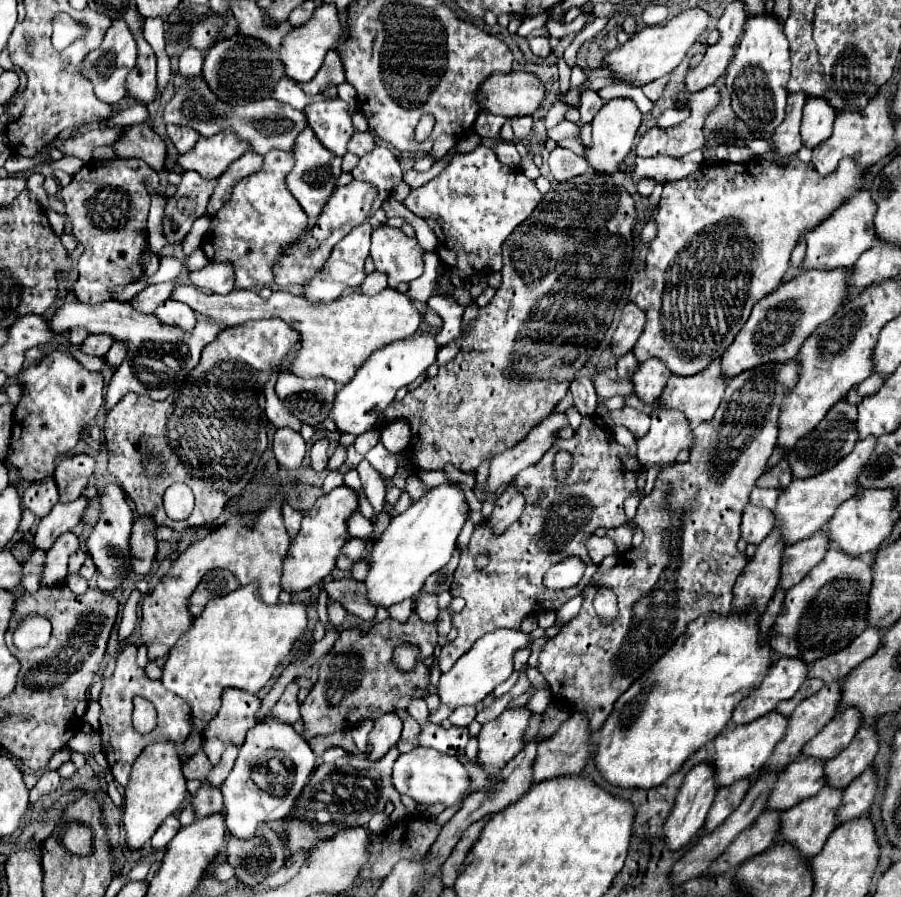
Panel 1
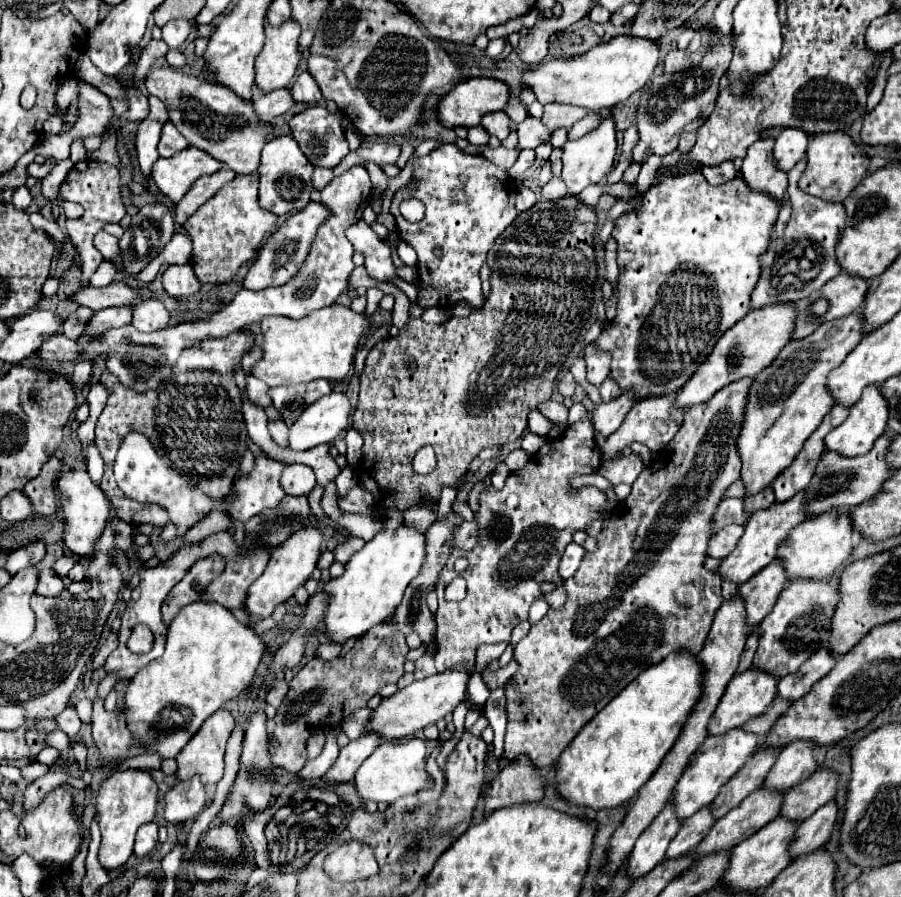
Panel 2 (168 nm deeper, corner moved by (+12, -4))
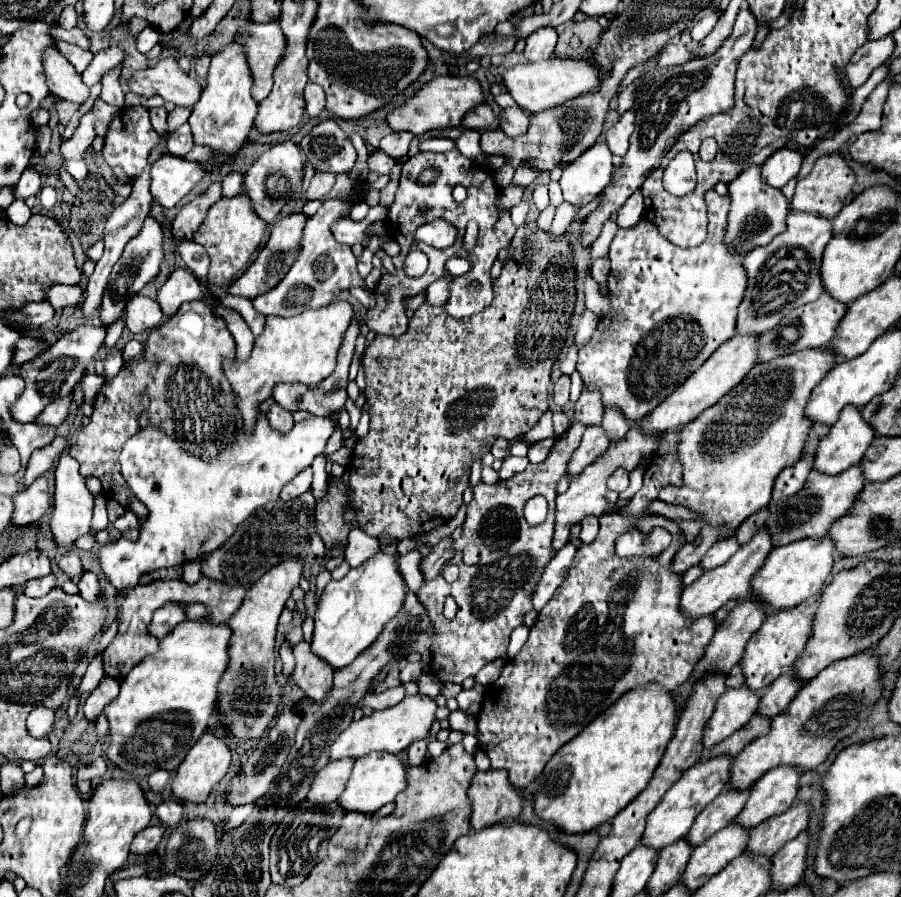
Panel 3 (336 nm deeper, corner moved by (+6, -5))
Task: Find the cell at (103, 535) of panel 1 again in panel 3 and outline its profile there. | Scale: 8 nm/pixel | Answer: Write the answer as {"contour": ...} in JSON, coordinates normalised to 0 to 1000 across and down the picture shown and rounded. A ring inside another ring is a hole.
{"contour":[[[70,506],[61,522],[61,560],[59,560],[59,573],[54,580],[54,586],[63,606],[79,613],[81,604],[88,598],[99,593],[101,575],[103,575],[103,553],[94,544],[94,533],[88,528],[88,515],[77,506]]]}

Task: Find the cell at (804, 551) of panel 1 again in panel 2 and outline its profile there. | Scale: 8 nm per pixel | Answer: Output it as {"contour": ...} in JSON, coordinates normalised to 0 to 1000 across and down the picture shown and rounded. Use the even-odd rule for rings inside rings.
{"contour":[[[860,623],[853,632],[845,634],[840,641],[836,641],[836,645],[820,654],[822,666],[827,668],[831,699],[845,695],[845,690],[858,679],[873,648],[876,643],[871,641],[871,628],[867,628],[867,623]]]}

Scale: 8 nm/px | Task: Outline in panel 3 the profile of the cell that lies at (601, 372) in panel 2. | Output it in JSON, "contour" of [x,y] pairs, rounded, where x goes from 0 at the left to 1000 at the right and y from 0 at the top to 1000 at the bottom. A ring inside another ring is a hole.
{"contour":[[[645,437],[645,444],[638,450],[638,464],[636,470],[643,470],[647,475],[665,475],[669,466],[669,453],[667,453],[667,444],[665,437]]]}

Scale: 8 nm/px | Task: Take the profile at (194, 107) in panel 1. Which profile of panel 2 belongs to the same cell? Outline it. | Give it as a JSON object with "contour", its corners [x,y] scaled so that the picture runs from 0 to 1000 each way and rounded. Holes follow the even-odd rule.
{"contour":[[[170,77],[163,84],[163,101],[183,115],[188,135],[214,164],[228,166],[265,195],[281,193],[287,186],[287,173],[303,148],[303,139],[287,133],[279,113],[259,106],[252,97],[194,77]]]}

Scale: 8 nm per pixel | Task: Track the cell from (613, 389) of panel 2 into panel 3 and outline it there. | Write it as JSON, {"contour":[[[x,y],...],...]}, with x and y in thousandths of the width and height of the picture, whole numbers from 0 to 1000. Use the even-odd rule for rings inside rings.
{"contour":[[[674,457],[674,462],[669,464],[667,475],[669,475],[671,486],[676,488],[676,493],[683,495],[683,493],[687,493],[696,486],[700,470],[696,470],[696,466],[687,457]]]}

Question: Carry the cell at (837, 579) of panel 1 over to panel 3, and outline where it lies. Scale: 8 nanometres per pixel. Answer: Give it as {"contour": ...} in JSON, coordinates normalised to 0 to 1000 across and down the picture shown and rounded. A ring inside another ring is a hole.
{"contour":[[[887,678],[858,682],[849,689],[845,700],[829,716],[825,734],[820,736],[829,767],[847,771],[869,747],[876,747],[880,742],[900,709],[900,691],[902,689],[893,687]]]}

